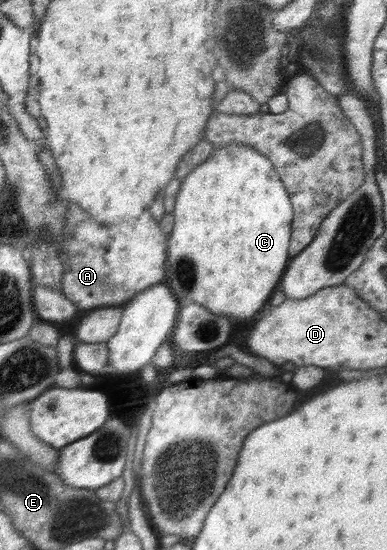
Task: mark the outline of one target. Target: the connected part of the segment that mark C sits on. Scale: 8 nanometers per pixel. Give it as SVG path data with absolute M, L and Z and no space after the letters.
M236 143L222 145L221 147L216 146L215 151L206 160L198 163L181 180L180 192L176 195L173 210L174 230L172 230L172 234L168 234L170 238L167 238L165 283L173 291L179 306L183 307L188 303L198 302L198 304L201 304L203 307L206 306L208 310L212 310L216 314L234 316L234 318L238 318L242 322L248 320L248 318L252 318L260 310L260 306L264 304L264 300L268 300L279 289L282 275L291 260L288 253L290 248L289 242L292 236L291 222L294 218L293 208L284 183L280 180L278 174L276 174L272 161L251 146L237 145Z

